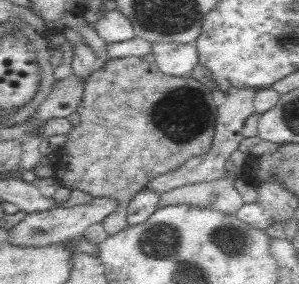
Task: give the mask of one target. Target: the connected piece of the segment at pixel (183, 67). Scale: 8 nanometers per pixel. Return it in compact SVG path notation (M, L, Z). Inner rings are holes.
M153 43L153 55L157 59L157 67L169 77L191 77L193 69L199 65L195 43Z

